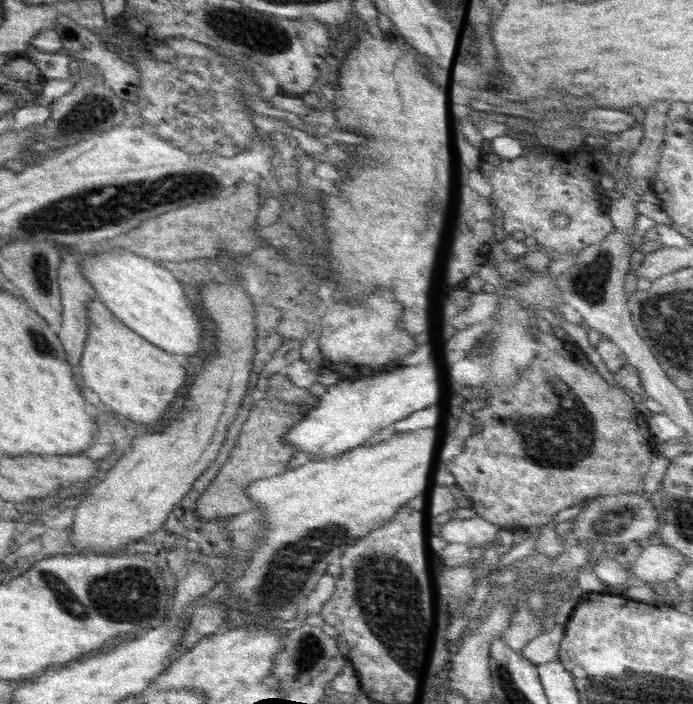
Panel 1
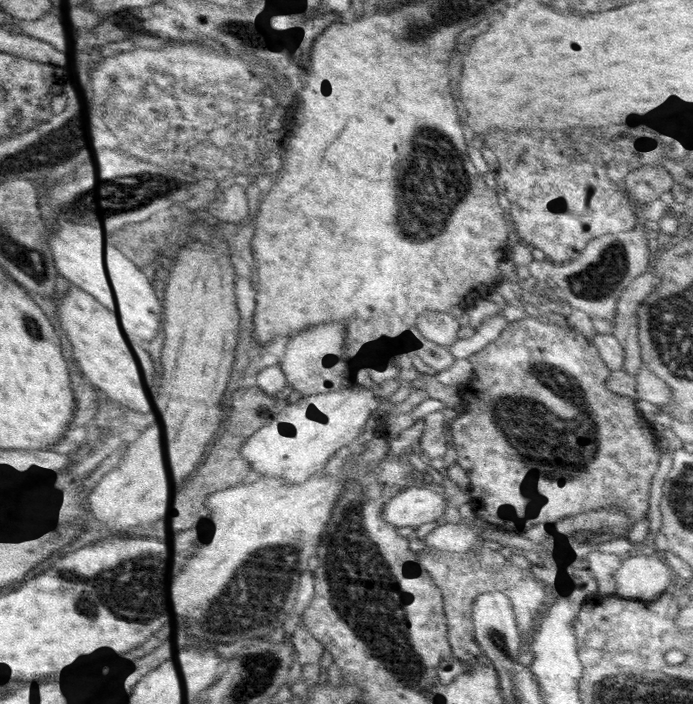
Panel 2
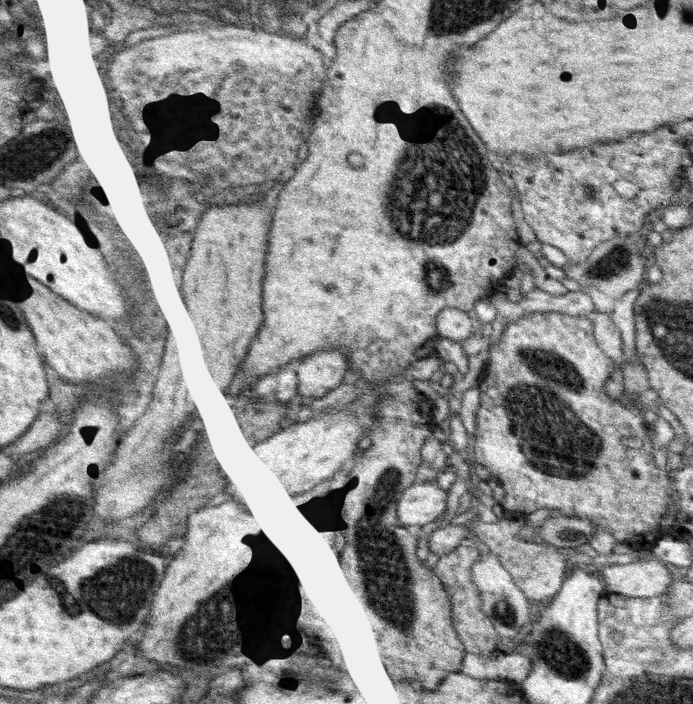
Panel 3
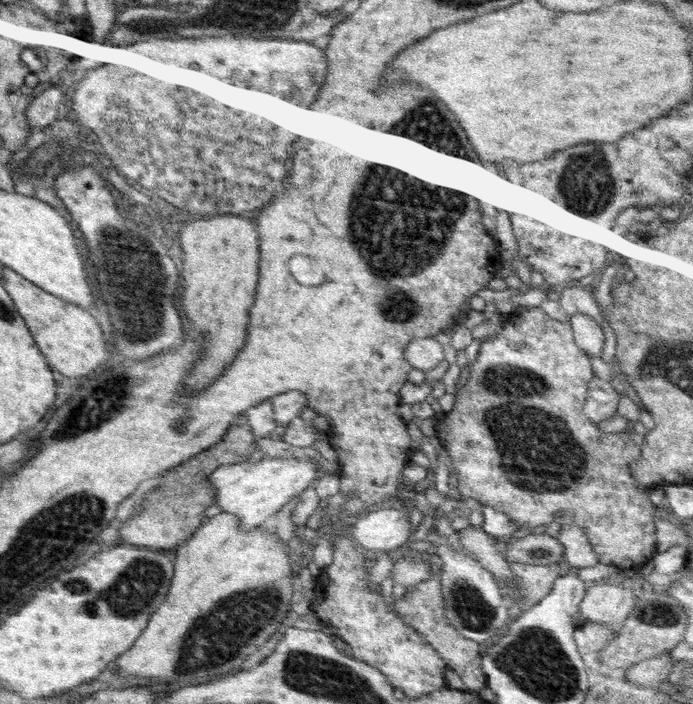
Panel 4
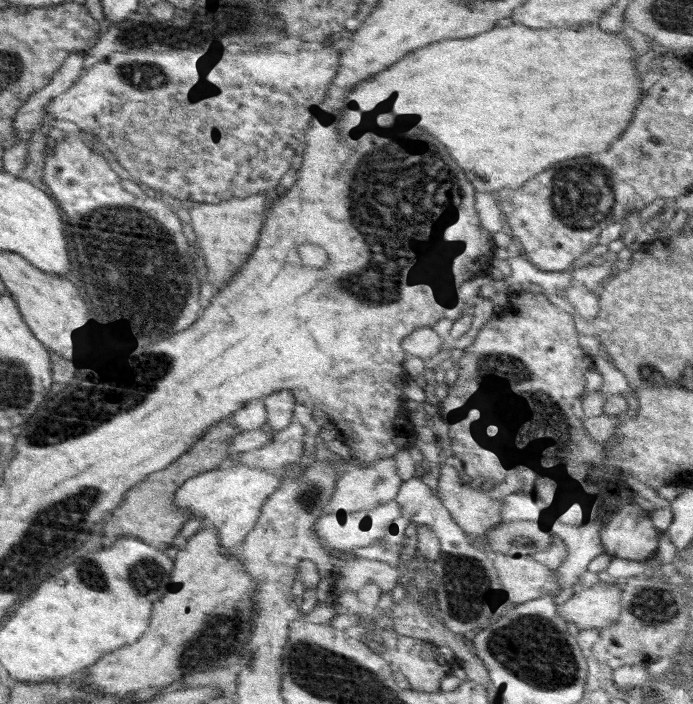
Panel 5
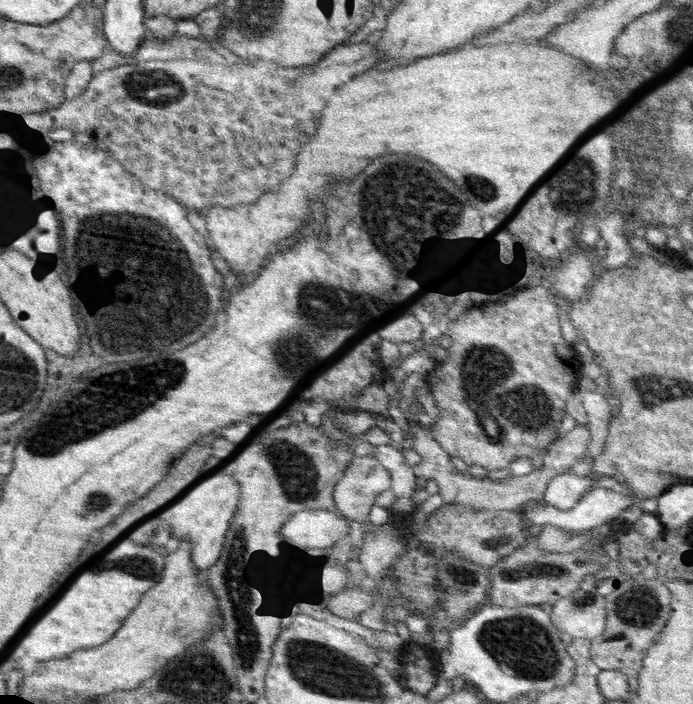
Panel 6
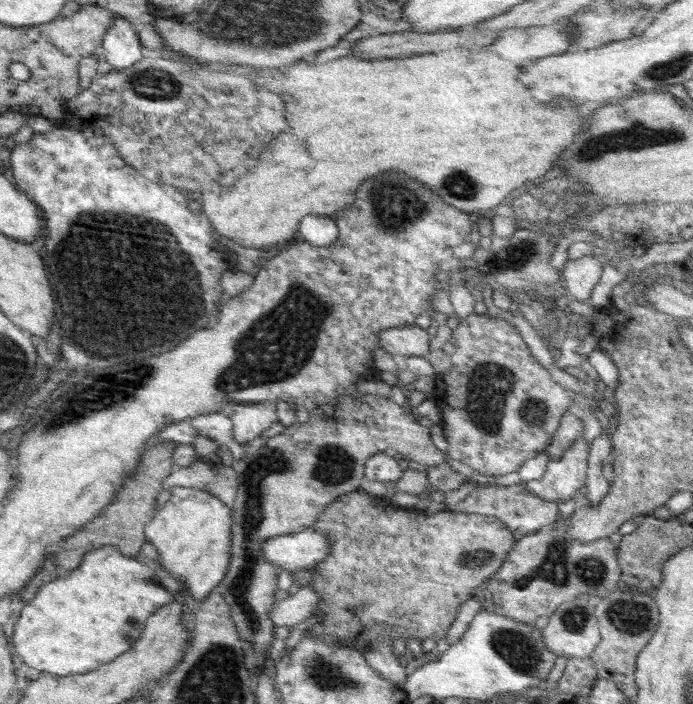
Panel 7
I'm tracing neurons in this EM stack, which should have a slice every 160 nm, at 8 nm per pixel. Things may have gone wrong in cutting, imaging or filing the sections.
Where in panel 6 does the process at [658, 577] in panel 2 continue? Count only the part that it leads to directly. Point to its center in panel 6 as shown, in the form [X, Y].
[583, 616]

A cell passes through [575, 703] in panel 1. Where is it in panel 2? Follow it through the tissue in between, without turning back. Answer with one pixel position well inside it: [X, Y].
[557, 667]

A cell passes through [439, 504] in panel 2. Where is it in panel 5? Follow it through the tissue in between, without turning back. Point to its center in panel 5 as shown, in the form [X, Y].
[337, 533]

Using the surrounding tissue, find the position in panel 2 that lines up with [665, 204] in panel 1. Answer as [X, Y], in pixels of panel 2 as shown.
[675, 205]

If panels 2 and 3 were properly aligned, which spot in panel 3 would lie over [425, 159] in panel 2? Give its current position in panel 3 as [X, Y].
[444, 152]

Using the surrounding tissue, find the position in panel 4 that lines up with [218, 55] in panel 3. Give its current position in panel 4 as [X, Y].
[192, 60]

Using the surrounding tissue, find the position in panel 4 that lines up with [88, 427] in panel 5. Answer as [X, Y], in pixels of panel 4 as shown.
[85, 436]

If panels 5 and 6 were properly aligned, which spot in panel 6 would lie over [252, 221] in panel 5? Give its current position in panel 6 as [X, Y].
[261, 231]

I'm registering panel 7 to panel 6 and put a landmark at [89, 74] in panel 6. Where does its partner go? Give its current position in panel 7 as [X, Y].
[84, 68]

